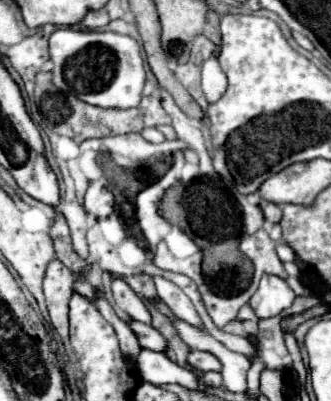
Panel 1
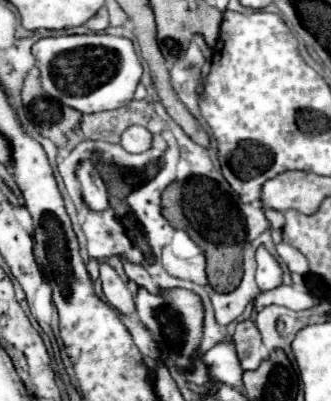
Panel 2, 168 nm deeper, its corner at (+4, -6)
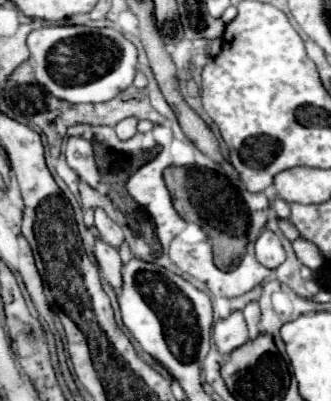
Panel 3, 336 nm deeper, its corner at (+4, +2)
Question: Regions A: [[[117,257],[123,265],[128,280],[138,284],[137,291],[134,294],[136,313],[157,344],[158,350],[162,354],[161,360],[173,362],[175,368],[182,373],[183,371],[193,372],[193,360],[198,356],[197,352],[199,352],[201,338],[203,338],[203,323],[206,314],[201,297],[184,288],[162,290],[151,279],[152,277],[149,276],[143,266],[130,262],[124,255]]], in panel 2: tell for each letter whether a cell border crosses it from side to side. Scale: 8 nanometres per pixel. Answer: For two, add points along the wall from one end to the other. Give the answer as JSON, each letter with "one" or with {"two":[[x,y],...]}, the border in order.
{"A":{"two":[[138,287],[142,286],[154,293],[160,293],[162,290]]}}

